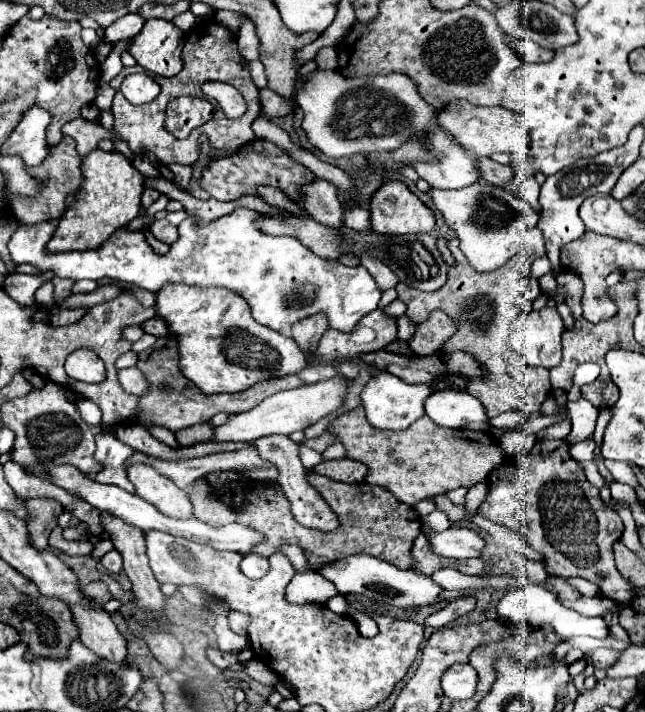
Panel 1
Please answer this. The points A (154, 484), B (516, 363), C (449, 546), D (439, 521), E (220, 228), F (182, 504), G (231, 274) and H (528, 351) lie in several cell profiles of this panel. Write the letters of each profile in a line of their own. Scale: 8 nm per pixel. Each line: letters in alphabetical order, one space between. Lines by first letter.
A F
B
C
D
E G
H

